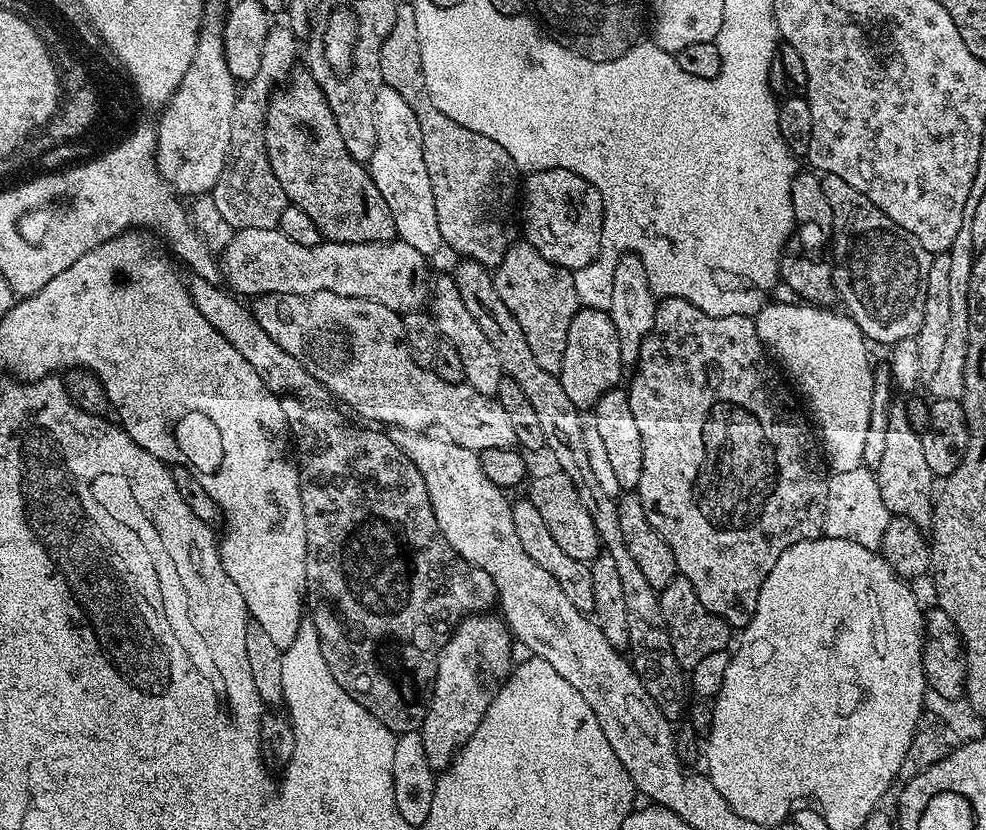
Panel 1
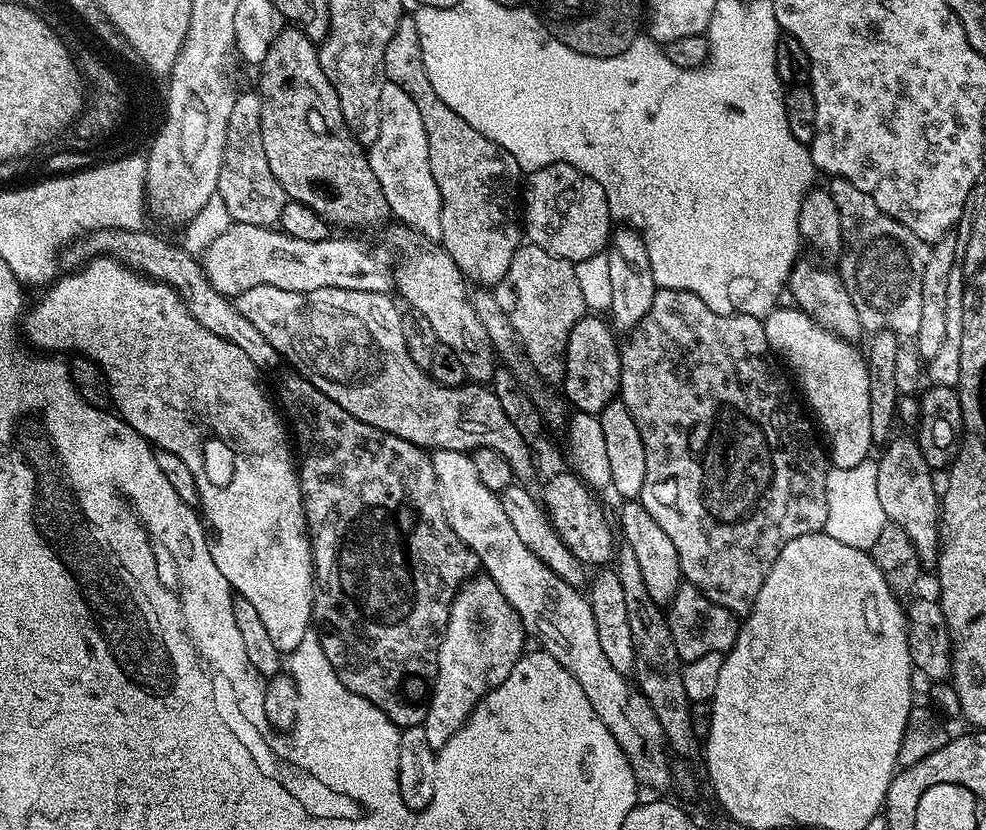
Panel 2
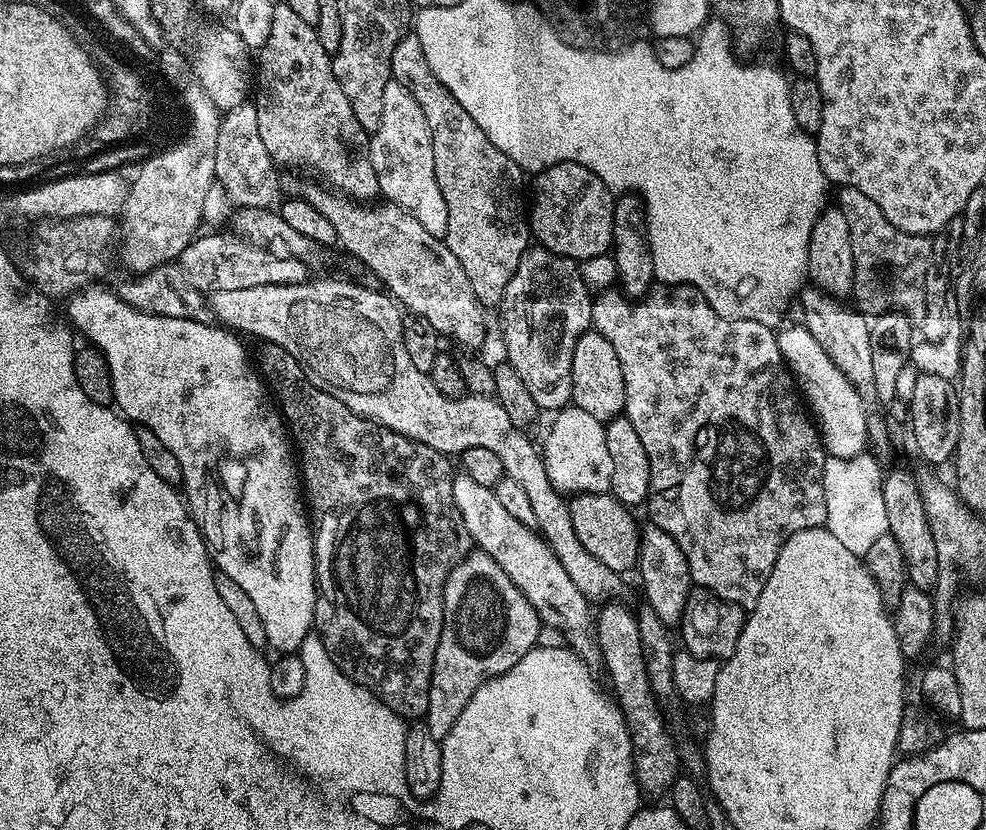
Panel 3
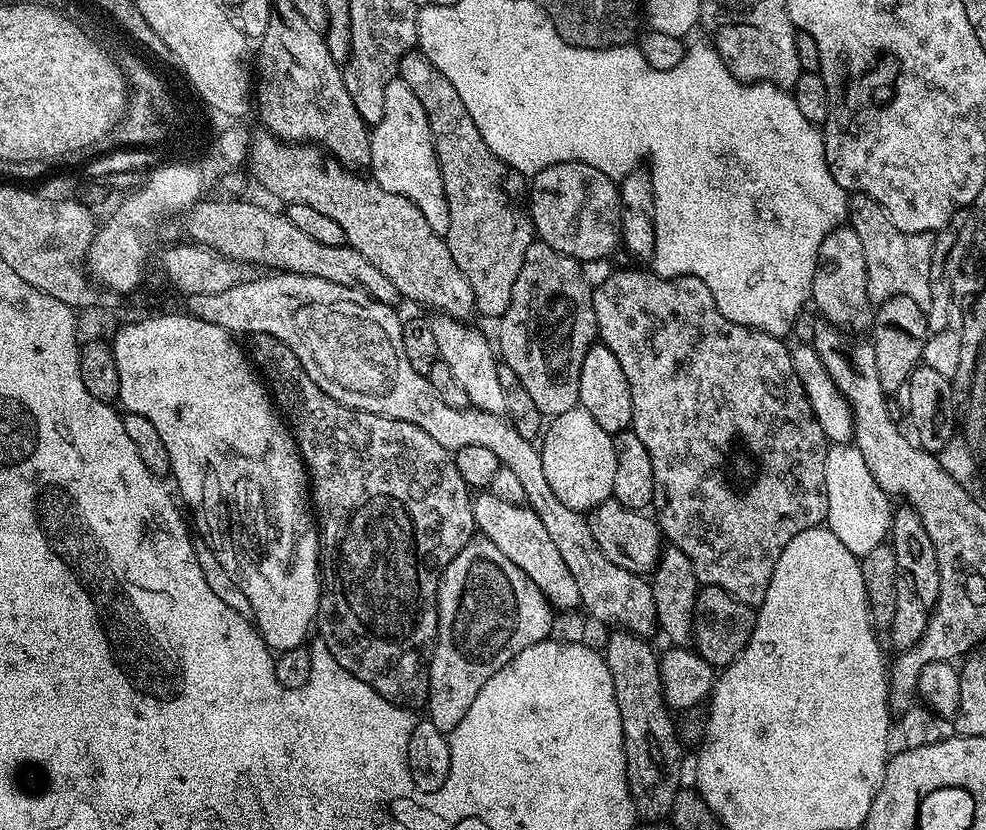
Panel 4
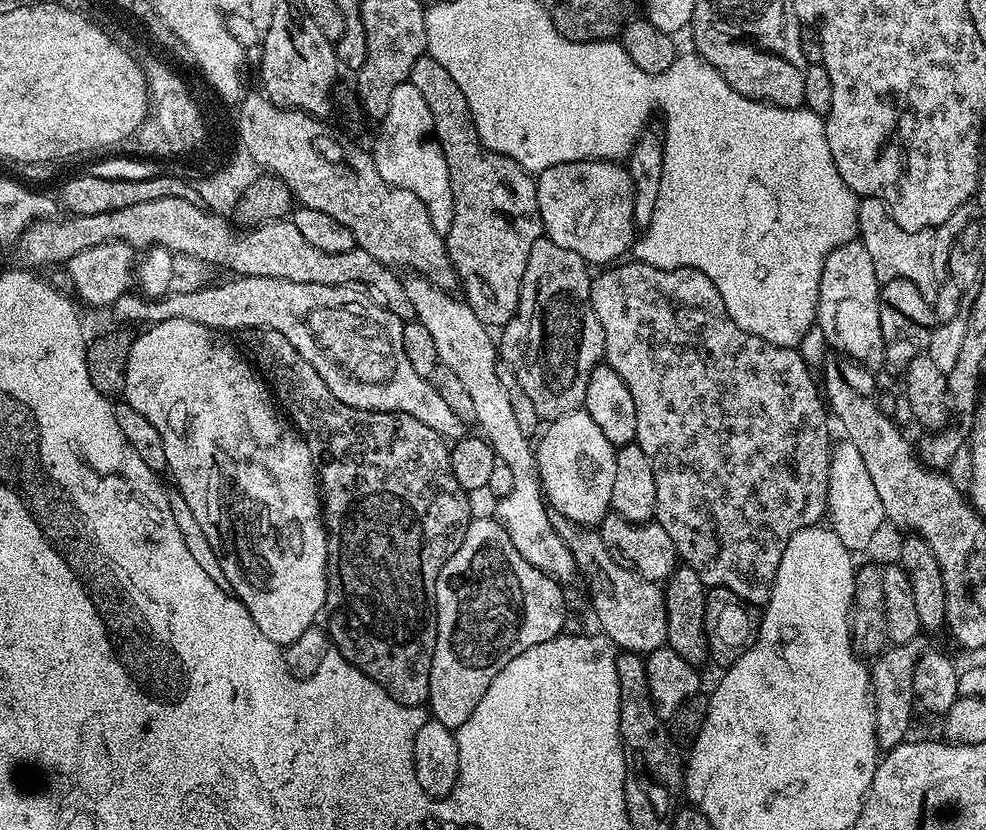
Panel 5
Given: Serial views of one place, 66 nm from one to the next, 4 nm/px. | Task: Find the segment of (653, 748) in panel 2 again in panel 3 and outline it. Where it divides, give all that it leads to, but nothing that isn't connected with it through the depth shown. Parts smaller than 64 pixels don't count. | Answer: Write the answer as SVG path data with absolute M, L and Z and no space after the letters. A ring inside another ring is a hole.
M460 470L452 477L452 501L460 515L460 522L465 532L479 551L490 554L498 566L520 588L520 592L534 606L540 616L541 625L553 624L564 632L580 632L589 627L590 601L574 586L573 579L566 574L562 566L550 550L544 537L535 528L522 526L518 518L512 517L506 509L498 503L495 491L486 486L478 486L474 478L470 478Z

